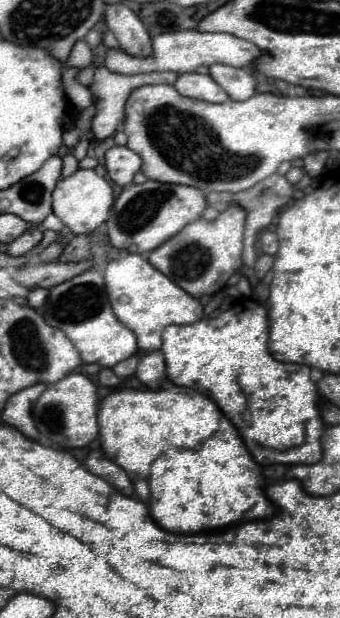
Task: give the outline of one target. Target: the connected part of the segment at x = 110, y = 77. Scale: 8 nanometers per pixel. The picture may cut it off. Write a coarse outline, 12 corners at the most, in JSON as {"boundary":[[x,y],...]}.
{"boundary":[[97,67],[91,131],[105,141],[125,121],[125,101],[141,85],[169,83],[177,73],[119,75]]}

